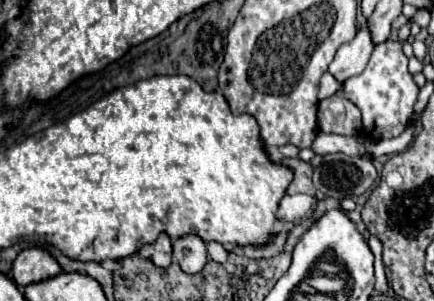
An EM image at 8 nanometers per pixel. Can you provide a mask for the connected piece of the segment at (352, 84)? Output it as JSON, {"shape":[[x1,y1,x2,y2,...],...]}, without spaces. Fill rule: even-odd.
{"shape":[[386,40,374,46,368,66,362,74,352,76,344,82,344,94,362,112,364,130,374,138,394,138,404,132,404,124,412,114,412,106,418,98,418,86,408,72,408,58,402,52,398,40]]}

